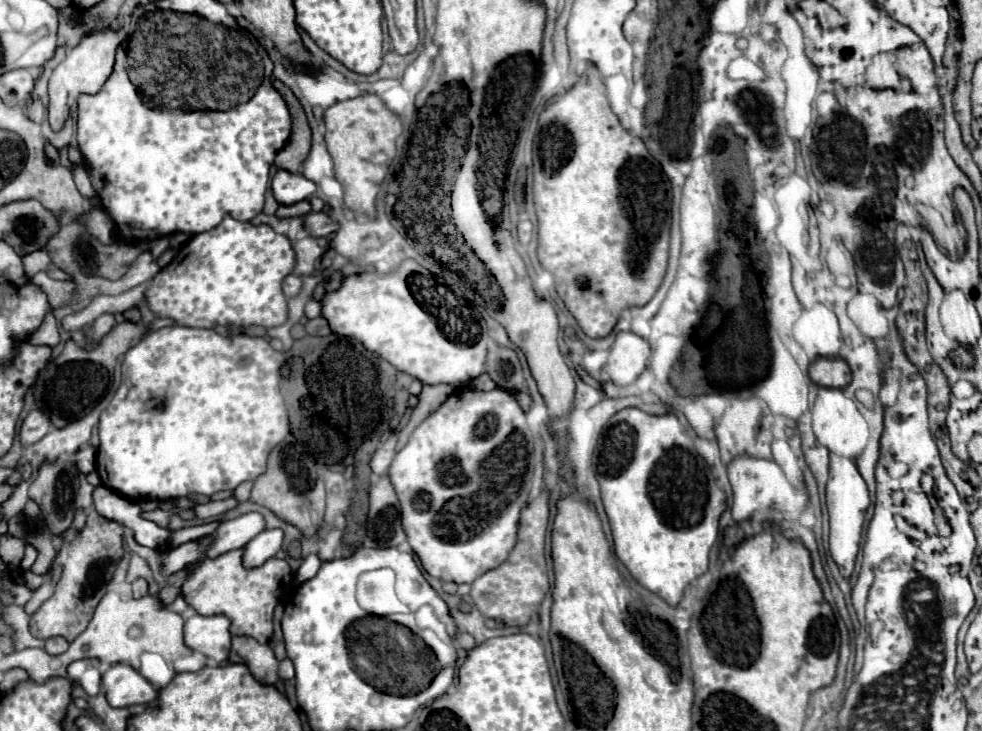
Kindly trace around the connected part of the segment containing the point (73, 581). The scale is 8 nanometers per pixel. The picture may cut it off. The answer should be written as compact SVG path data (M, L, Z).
M95 510L87 514L87 522L81 532L71 540L71 550L63 566L63 576L55 586L55 594L43 602L43 606L31 616L29 630L35 638L49 640L63 636L67 642L73 642L93 618L93 612L99 600L107 592L107 582L113 578L117 562L123 558L123 532L125 528L119 522L105 520Z

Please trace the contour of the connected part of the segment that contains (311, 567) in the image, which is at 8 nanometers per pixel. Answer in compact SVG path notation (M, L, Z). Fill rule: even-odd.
M309 554L309 556L303 560L303 564L301 564L301 568L297 570L297 574L295 574L295 584L301 584L301 580L309 580L309 576L315 576L319 566L321 566L319 556L317 556L317 554Z

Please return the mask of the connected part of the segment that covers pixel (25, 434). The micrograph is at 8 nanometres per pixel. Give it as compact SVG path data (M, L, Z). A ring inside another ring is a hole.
M37 410L29 412L29 416L27 416L27 418L23 420L23 424L21 424L21 434L19 434L21 446L27 448L27 446L35 444L35 442L41 440L51 428L53 428L53 426L49 424L49 418L47 418L43 412L37 412Z

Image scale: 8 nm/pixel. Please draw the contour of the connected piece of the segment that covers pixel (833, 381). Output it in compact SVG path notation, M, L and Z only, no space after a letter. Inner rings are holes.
M817 358L809 364L809 378L819 386L845 388L851 380L851 370L841 358Z

